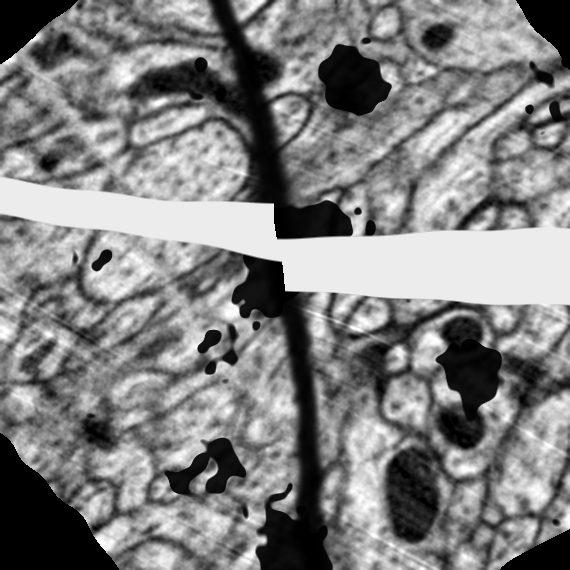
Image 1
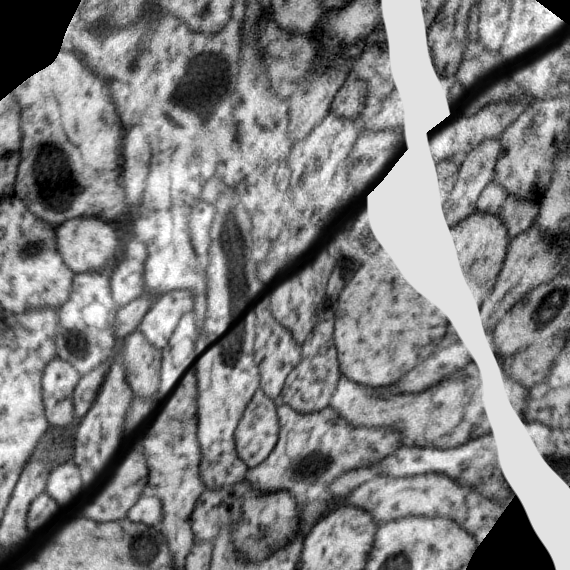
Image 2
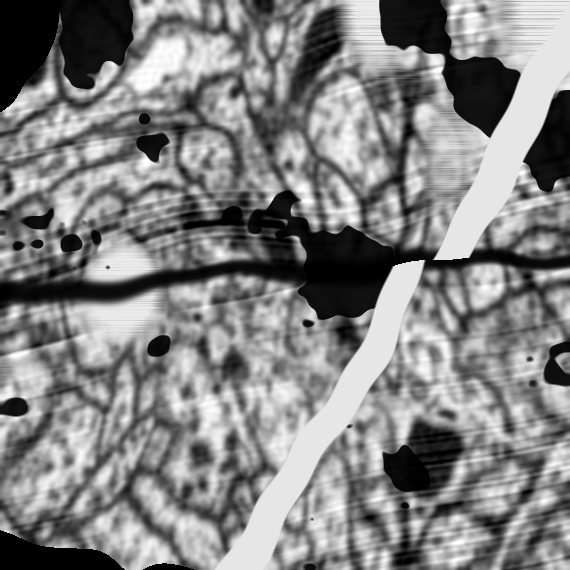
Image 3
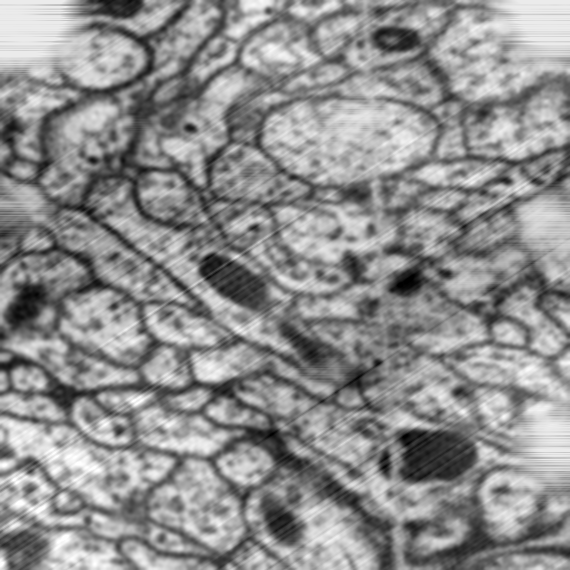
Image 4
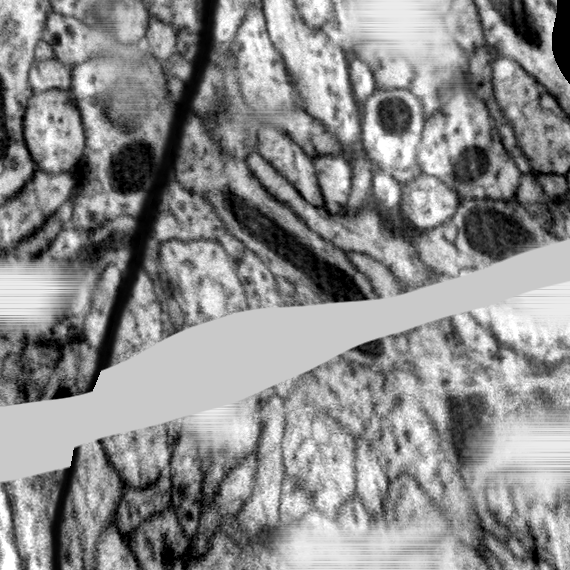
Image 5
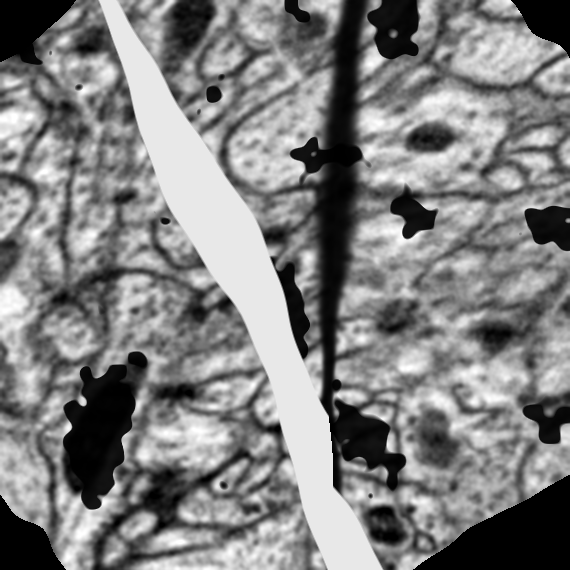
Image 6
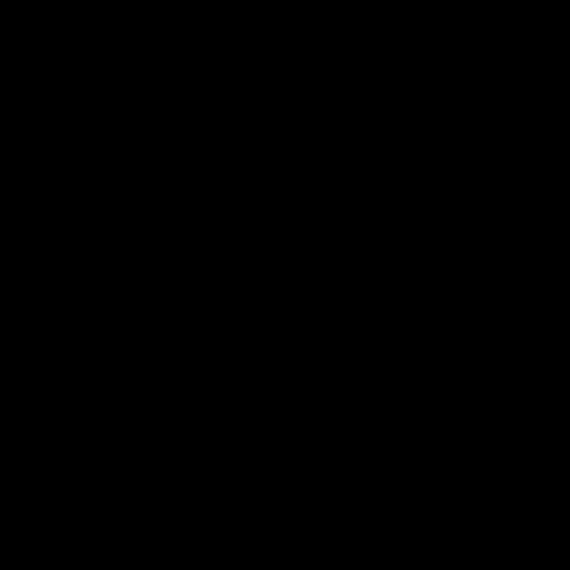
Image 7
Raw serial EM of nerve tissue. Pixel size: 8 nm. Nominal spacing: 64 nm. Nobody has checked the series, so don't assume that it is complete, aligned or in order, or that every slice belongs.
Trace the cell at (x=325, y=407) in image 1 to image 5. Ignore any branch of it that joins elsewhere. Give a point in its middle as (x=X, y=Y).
(x=389, y=290)

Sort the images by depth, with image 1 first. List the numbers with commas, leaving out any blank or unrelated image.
1, 5, 2, 4, 3, 6

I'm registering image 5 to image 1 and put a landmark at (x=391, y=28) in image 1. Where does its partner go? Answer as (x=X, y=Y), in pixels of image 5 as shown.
(x=169, y=39)

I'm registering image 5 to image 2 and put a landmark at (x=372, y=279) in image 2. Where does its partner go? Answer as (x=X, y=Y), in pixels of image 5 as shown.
(x=147, y=335)

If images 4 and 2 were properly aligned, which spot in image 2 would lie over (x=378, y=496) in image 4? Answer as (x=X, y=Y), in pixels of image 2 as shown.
(x=140, y=110)

